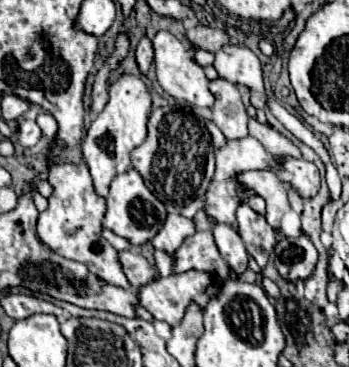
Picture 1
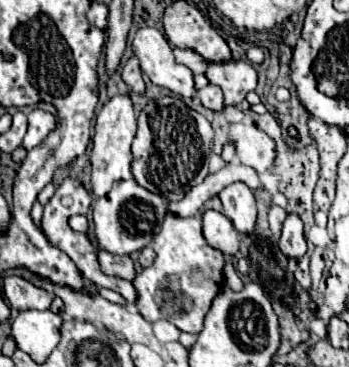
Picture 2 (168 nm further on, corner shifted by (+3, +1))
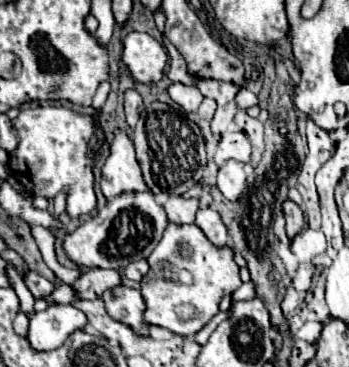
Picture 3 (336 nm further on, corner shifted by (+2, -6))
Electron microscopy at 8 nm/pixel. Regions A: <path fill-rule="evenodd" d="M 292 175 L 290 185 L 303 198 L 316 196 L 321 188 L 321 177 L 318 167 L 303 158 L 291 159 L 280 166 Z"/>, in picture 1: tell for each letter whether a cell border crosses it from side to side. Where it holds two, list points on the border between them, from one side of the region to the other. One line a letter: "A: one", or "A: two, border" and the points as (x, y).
A: one

